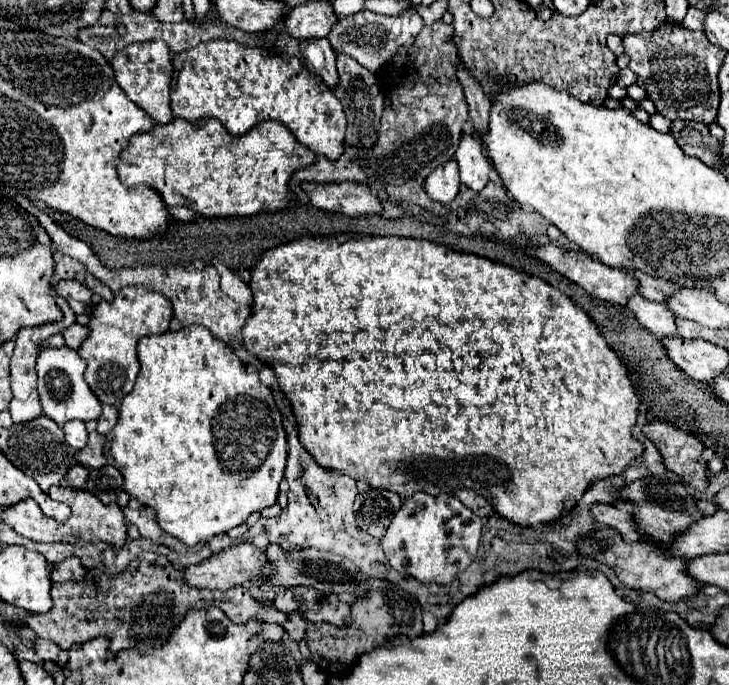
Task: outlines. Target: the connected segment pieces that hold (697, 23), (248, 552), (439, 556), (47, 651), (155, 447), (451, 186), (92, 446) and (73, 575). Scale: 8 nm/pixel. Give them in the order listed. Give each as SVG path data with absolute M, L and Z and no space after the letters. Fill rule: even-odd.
M689 8L685 20L683 20L683 26L689 28L689 30L701 30L703 26L703 16L707 14L709 10L697 10L697 8Z
M237 542L235 546L203 560L201 564L185 570L187 584L209 590L229 590L243 586L251 578L257 578L267 566L267 556L251 542Z
M417 492L407 502L403 502L403 506L393 516L385 536L381 538L381 548L391 568L397 570L399 574L411 576L421 584L431 584L431 582L449 584L459 572L463 572L473 562L481 540L481 528L483 528L481 518L475 516L471 510L467 510L455 496L449 496L449 494L431 496L425 492Z
M37 638L37 640L35 640L35 652L37 652L37 656L39 656L43 662L45 662L45 660L55 662L59 668L65 668L65 664L67 664L67 652L63 652L57 644L51 644L49 640ZM63 656L65 656L65 662L63 662Z
M187 326L179 332L165 332L155 336L143 336L137 344L137 354L141 362L141 372L137 376L135 388L131 394L127 394L119 406L119 418L115 428L105 434L105 450L113 458L113 466L123 474L123 490L127 490L131 496L135 496L143 506L149 506L155 510L157 524L167 534L179 538L187 546L195 546L207 538L225 534L227 530L245 524L249 514L261 512L267 506L273 506L277 502L279 494L279 482L283 478L285 460L287 460L287 440L281 424L281 412L275 404L273 392L259 380L259 374L247 372L241 360L217 338L207 332L203 326Z
M455 160L445 162L441 168L435 168L425 180L425 192L431 200L439 204L449 204L459 194L459 166Z
M89 432L87 448L79 450L75 454L77 464L83 464L85 468L101 468L107 464L105 454L103 454L103 434L99 432Z
M67 558L65 562L61 562L59 566L55 566L51 570L51 578L55 584L63 584L63 582L81 582L87 576L85 568L81 566L79 558Z

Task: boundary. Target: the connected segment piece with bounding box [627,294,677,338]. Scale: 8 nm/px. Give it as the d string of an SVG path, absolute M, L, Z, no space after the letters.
M633 294L627 300L627 306L633 310L635 318L641 326L645 326L649 332L659 336L677 336L675 332L675 314L659 302L651 302L639 294Z

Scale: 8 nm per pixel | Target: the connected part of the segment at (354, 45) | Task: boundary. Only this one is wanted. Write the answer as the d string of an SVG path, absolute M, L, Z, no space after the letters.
M361 10L351 18L349 16L339 18L329 34L329 42L335 52L345 52L367 70L377 72L387 60L393 58L399 46L411 46L411 42L415 40L421 28L423 28L423 18L417 14L417 10L407 10L401 12L399 16L381 16L369 10Z

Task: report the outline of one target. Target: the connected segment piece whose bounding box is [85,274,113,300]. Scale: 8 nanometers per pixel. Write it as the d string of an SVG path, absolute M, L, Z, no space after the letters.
M91 274L85 276L85 286L87 286L93 294L99 294L103 300L111 300L111 298L113 298L113 292L111 292L101 280L97 280L97 278L91 276Z

